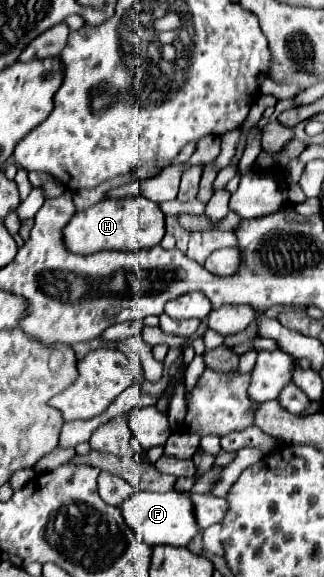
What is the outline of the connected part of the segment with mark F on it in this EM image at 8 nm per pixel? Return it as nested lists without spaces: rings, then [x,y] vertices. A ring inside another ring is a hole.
[[[138,490],[120,506],[120,510],[122,510],[126,524],[132,528],[132,532],[138,538],[142,538],[150,548],[186,546],[198,532],[198,524],[196,524],[196,518],[192,512],[192,502],[190,502],[188,494],[178,494],[178,492],[154,494],[154,492]]]

